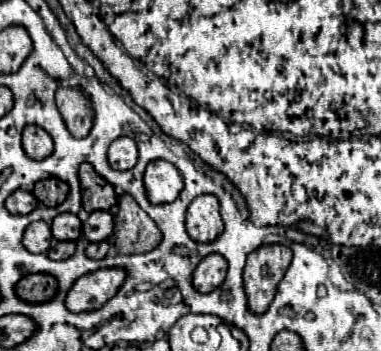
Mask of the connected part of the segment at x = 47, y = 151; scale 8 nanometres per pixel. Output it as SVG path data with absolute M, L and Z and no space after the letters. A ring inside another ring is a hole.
M27 125L23 129L23 151L31 159L45 159L53 153L53 139L45 129L37 125Z

